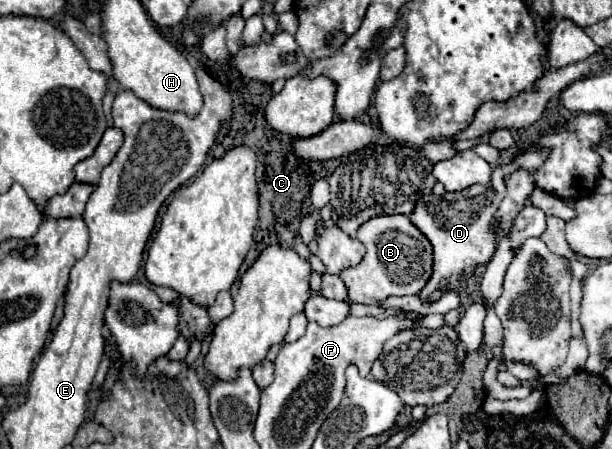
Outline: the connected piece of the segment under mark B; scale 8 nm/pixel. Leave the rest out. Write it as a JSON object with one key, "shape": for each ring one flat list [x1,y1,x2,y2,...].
{"shape":[[375,216,359,226,357,238,365,244,367,254,355,268,345,268,339,278,347,286,349,302,379,304,389,296,419,294,431,276,433,250,429,240,409,222,407,216]]}

